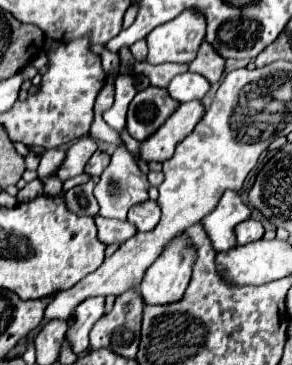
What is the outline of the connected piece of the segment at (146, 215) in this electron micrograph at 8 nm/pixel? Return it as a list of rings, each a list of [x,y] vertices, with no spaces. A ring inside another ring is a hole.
[[[146,200],[142,204],[136,204],[128,212],[128,222],[136,224],[138,232],[152,230],[160,220],[160,206],[156,200]]]

